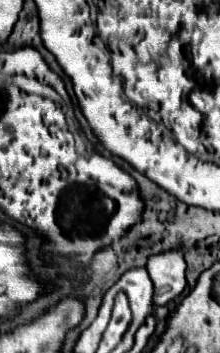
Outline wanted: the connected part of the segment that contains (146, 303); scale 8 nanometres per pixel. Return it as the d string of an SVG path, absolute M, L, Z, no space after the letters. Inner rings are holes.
M139 268L139 270L125 272L123 278L119 280L119 284L115 284L115 286L111 286L111 290L107 290L101 306L107 308L107 304L115 304L117 292L125 292L129 298L129 304L133 310L133 322L129 326L129 332L135 334L139 330L139 326L147 320L147 316L151 316L155 312L153 284L151 284L147 270Z

